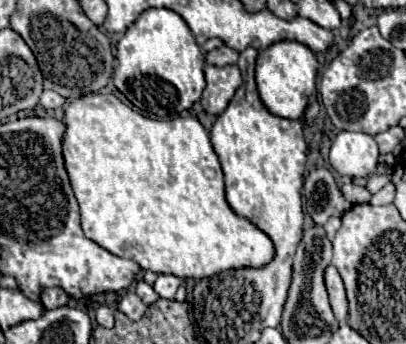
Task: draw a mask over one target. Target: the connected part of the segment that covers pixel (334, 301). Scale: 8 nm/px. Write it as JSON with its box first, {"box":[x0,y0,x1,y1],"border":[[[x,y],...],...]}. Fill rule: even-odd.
{"box":[324,265,348,323],"border":[[[328,265],[328,267],[326,267],[324,283],[326,283],[326,289],[328,289],[328,297],[330,297],[332,311],[334,311],[336,319],[344,323],[344,321],[348,319],[348,301],[346,301],[344,283],[342,283],[338,271],[334,269],[334,265]]]}

